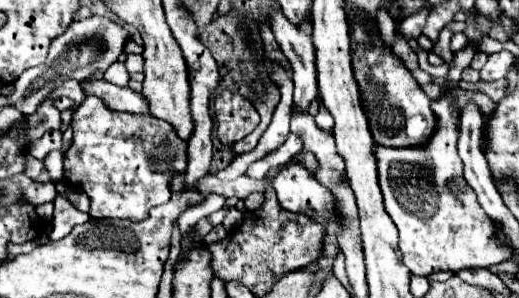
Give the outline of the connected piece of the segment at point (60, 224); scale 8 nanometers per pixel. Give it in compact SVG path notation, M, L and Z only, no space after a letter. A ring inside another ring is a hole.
M58 196L54 200L54 218L52 218L52 230L50 230L50 240L60 240L64 236L70 234L70 230L76 226L76 224L84 224L90 220L88 214L80 212L76 206L72 206L66 198Z

